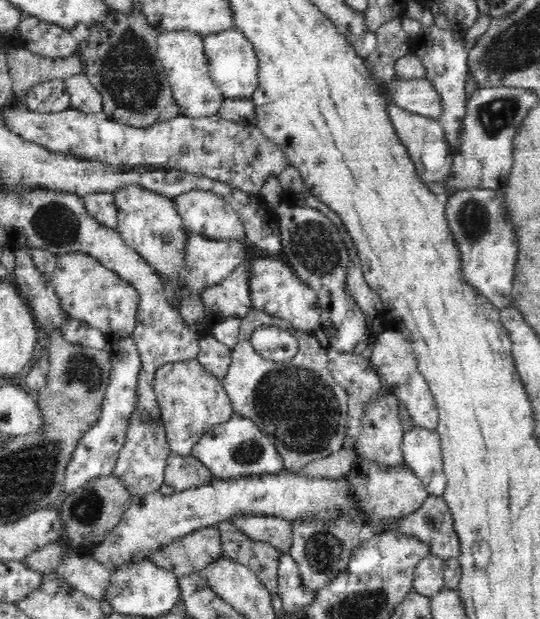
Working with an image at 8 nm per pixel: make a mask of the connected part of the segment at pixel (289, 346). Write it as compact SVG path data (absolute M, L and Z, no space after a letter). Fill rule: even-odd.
M277 326L257 329L253 344L257 353L274 363L290 363L297 357L297 339Z

